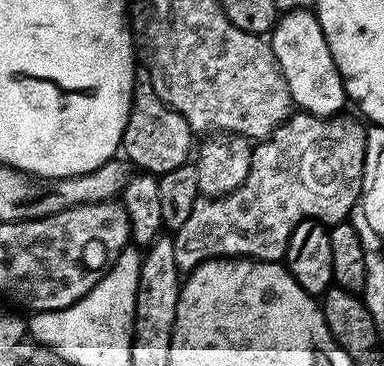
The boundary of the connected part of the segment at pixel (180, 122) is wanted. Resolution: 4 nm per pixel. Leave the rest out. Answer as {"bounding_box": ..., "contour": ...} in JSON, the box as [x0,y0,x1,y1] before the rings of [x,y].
{"bounding_box":[122,71,194,175],"contour":[[[146,71],[137,72],[136,85],[132,88],[132,110],[124,128],[122,153],[133,166],[145,173],[159,175],[174,171],[174,167],[189,164],[194,153],[194,134],[186,119],[178,111],[170,108],[154,91],[150,75]]]}

